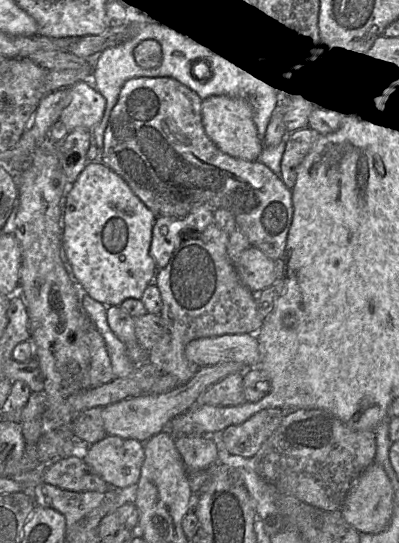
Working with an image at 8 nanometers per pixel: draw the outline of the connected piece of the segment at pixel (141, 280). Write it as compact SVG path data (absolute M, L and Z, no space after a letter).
M87 163L72 185L65 203L62 246L75 278L87 295L106 306L119 306L128 298L140 299L158 270L149 253L156 219L151 210L133 193L127 183L104 163Z

